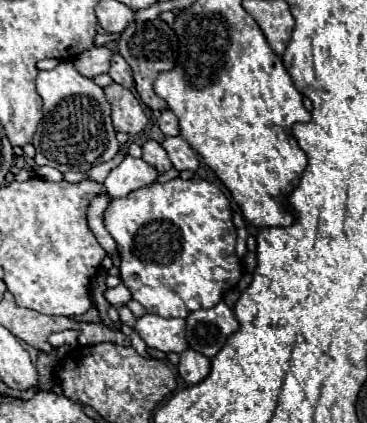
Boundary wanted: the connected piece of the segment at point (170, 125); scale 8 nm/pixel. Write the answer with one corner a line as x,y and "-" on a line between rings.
162,111
160,119
158,119
158,125
160,125
160,131
164,135
178,135
178,119
172,111

